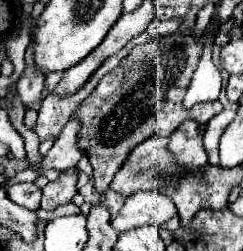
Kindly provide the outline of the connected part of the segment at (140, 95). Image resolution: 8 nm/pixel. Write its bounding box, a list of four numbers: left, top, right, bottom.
[75,29,223,195]

